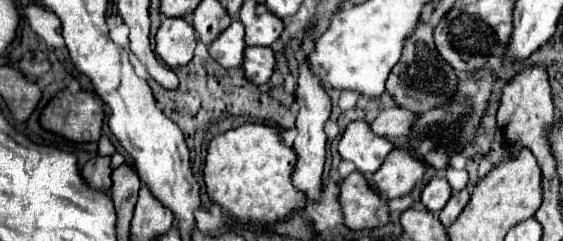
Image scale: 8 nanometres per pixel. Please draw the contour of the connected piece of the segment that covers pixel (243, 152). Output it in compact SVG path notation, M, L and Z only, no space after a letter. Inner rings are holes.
M242 124L212 138L208 144L204 164L204 182L208 196L228 216L238 218L240 222L272 224L284 220L294 204L298 200L304 200L304 196L292 186L290 180L294 162L294 150L282 144L276 128L264 124Z

